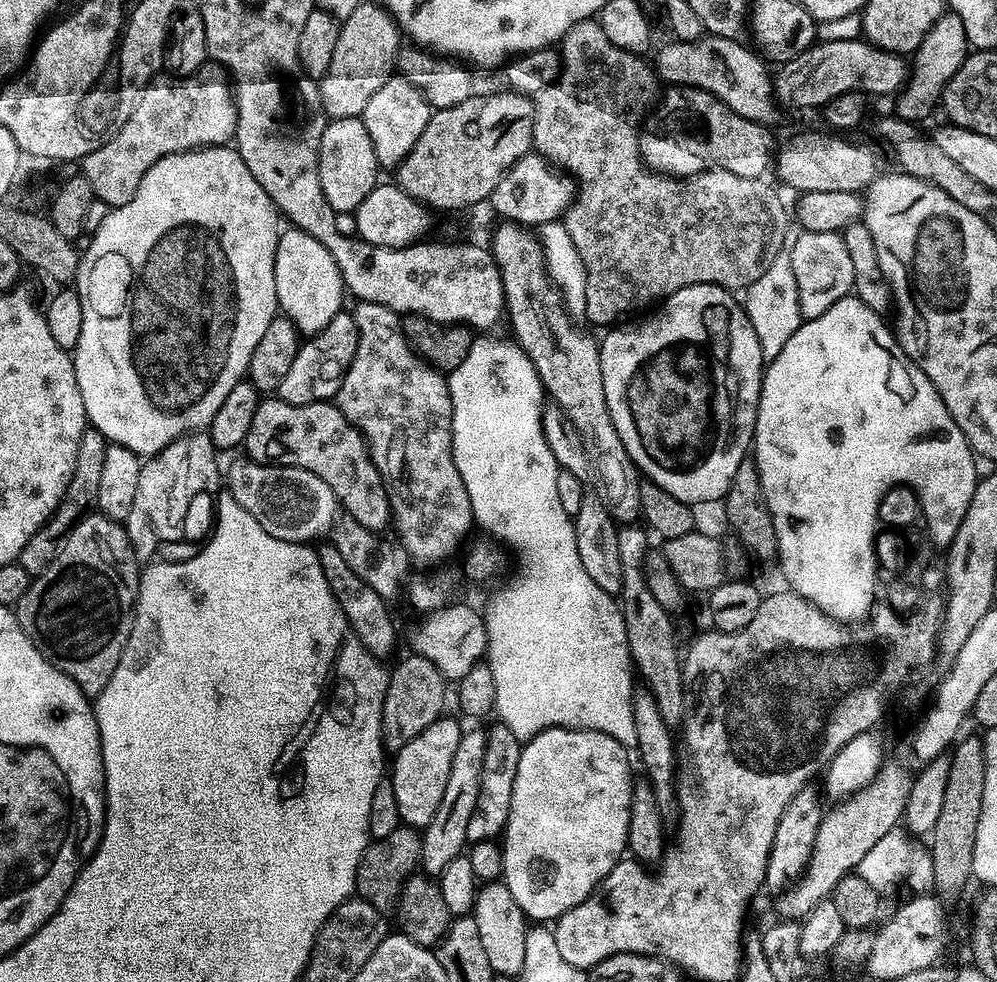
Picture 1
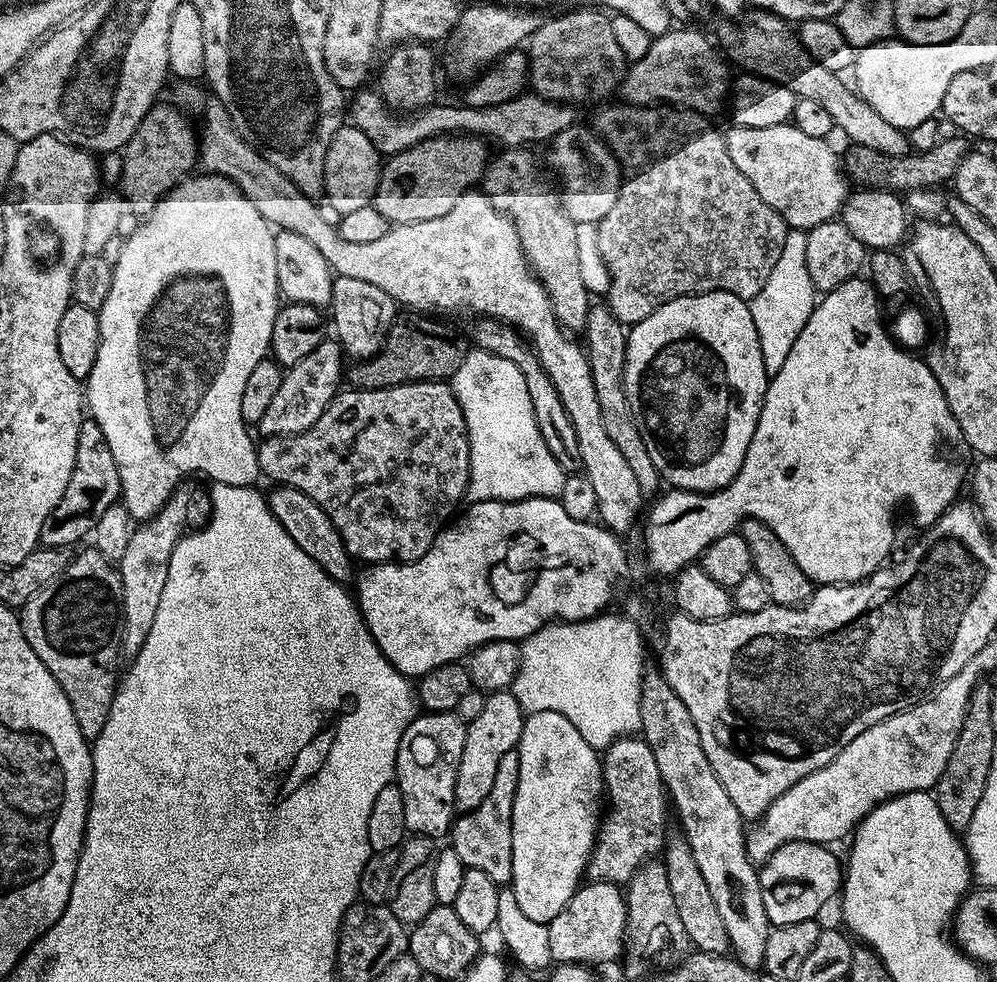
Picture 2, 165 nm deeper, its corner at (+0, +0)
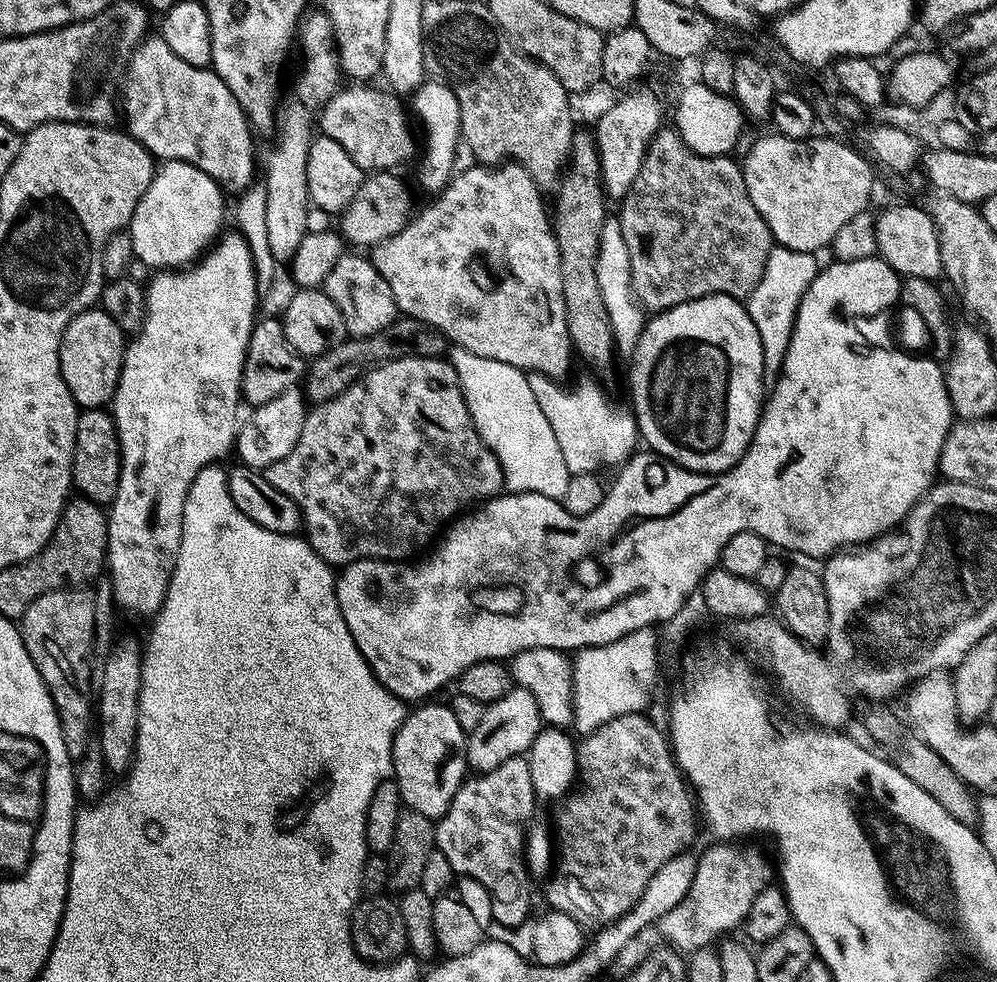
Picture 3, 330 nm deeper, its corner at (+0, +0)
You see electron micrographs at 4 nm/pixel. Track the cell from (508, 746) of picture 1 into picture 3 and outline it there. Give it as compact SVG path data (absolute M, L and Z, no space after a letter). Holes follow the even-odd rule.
M524 756L506 758L502 766L489 772L472 774L460 785L458 794L450 802L446 814L435 821L436 848L446 854L457 877L476 879L492 896L492 919L504 928L516 928L532 912L532 883L534 877L524 861L524 838L533 823L532 814L538 805L534 782L530 782L530 766Z

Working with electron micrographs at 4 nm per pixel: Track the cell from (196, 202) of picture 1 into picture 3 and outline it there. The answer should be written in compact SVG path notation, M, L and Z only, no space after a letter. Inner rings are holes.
M236 230L225 231L191 266L181 267L179 270L160 270L149 284L146 284L144 294L144 323L138 331L127 341L124 349L124 361L118 378L116 392L110 401L112 419L116 422L116 433L120 439L120 481L118 482L118 494L112 499L108 517L108 554L106 568L112 578L114 586L114 598L121 609L133 612L136 616L155 617L159 612L164 595L168 589L168 583L172 577L172 571L178 558L178 550L182 542L182 514L186 506L186 498L194 478L204 468L211 468L227 452L233 451L238 431L238 419L236 415L242 409L242 393L240 383L244 373L244 359L250 342L252 327L256 325L258 313L256 313L256 284L255 266L251 258L246 241Z

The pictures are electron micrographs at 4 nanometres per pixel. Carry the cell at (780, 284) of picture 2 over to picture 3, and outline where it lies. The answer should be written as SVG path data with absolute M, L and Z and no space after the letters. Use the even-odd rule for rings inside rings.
M780 245L774 246L767 259L766 270L758 286L746 300L746 307L754 326L758 327L763 350L763 388L772 392L784 367L784 355L792 337L796 322L797 308L800 305L810 282L816 277L817 257L811 252L792 251Z

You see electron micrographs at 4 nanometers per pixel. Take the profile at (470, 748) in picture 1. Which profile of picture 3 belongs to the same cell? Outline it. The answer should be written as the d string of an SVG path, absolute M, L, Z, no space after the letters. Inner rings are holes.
M512 687L498 702L487 705L482 714L482 722L474 731L467 733L468 767L473 773L489 772L506 758L524 756L531 748L534 738L542 727L538 702L534 702L534 694L525 688Z

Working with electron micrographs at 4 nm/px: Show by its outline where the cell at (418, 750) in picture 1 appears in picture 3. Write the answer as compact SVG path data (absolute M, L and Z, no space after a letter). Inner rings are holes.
M424 702L405 715L402 726L396 732L394 746L392 747L392 771L396 785L400 787L400 799L409 808L413 808L418 814L426 814L434 822L446 814L454 794L458 794L460 785L466 779L468 767L468 742L462 727L454 718L449 705L432 704L436 702Z

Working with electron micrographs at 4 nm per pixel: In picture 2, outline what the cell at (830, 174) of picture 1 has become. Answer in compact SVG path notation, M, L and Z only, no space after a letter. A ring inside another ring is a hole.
M952 134L956 136L946 135L940 138L932 149L928 149L925 152L917 151L915 154L909 154L906 156L883 156L878 150L873 148L867 148L861 144L849 147L848 153L843 153L842 156L842 167L846 173L847 179L849 181L855 182L857 180L857 185L867 186L869 188L882 188L889 192L897 193L900 188L903 190L919 190L921 188L935 189L936 184L944 184L955 177L958 166L962 162L962 158L967 156L970 151L970 140L969 137L963 134Z

